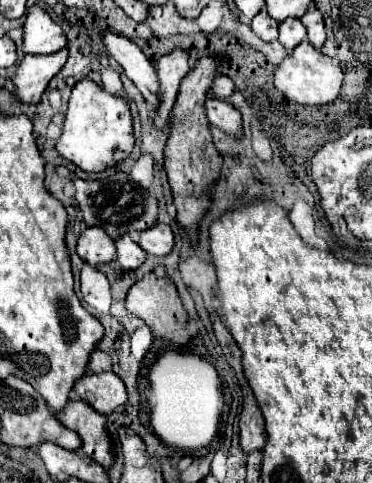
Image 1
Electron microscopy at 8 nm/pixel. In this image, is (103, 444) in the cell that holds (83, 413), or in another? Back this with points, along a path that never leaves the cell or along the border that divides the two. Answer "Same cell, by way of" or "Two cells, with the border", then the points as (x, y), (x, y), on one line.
Same cell, by way of (92, 428)

